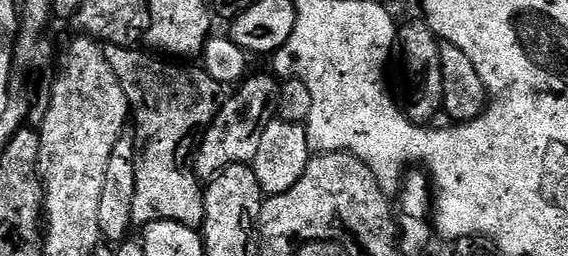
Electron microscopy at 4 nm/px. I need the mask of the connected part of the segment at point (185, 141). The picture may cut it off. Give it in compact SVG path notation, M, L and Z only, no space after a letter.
M107 44L104 49L108 67L116 75L130 105L132 125L138 128L138 141L142 144L142 150L136 156L136 195L132 195L134 225L145 227L153 221L175 221L189 229L201 230L204 223L204 185L194 172L194 155L203 133L216 119L218 107L224 100L223 86L212 79L205 68L189 69L186 66L189 64L175 63L140 50L138 47L112 44Z

